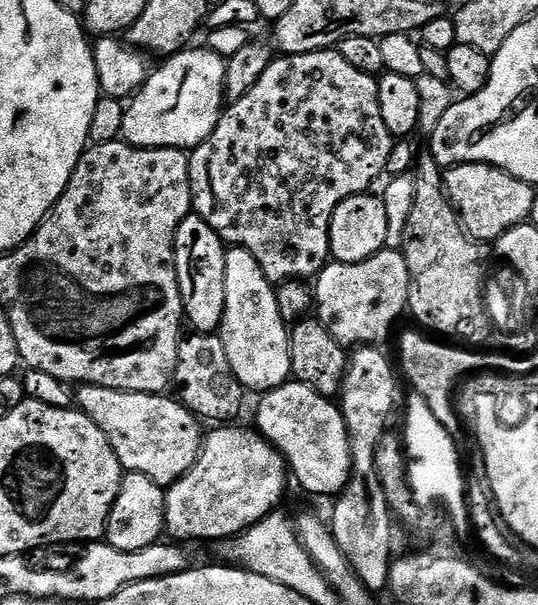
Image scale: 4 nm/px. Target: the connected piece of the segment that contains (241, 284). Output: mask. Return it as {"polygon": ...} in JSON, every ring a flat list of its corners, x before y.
{"polygon":[[237,246,226,254,226,306,220,335,236,378,251,393,265,394,291,379,290,328,280,314,275,285,260,270,260,262]]}

